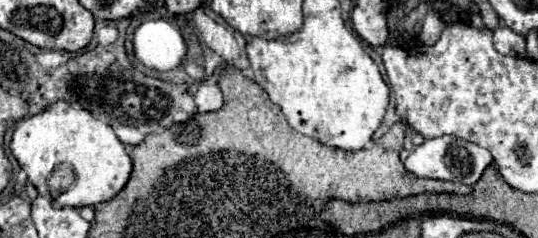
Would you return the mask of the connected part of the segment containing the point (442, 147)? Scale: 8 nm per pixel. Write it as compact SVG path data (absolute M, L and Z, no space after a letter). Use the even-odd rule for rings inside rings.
M443 135L431 141L425 141L419 145L405 161L405 169L411 171L417 177L427 177L427 179L445 179L445 181L459 181L465 185L475 185L487 165L493 161L491 153L475 143L469 143L459 137Z

